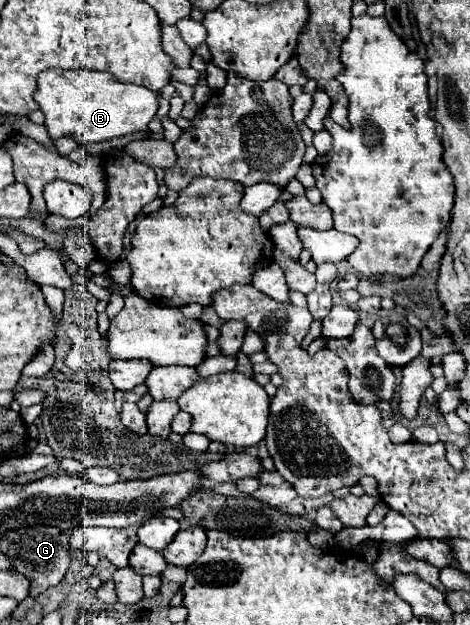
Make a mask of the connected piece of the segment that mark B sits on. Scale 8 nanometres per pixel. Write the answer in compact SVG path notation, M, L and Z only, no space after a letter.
M51 68L37 76L37 92L35 102L45 114L45 128L51 140L59 140L63 136L75 136L79 142L107 142L121 136L131 136L137 132L147 132L147 124L155 116L159 102L157 92L147 90L143 86L125 84L115 80L111 74L97 72L97 70L61 70Z

